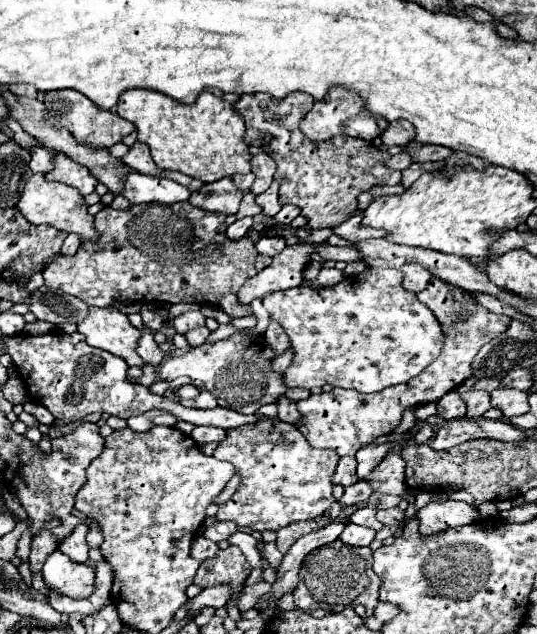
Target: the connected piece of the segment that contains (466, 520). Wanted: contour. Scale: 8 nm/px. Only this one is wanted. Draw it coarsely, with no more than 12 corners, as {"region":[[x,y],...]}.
{"region":[[464,501],[428,503],[418,511],[422,535],[470,525],[478,511]]}

